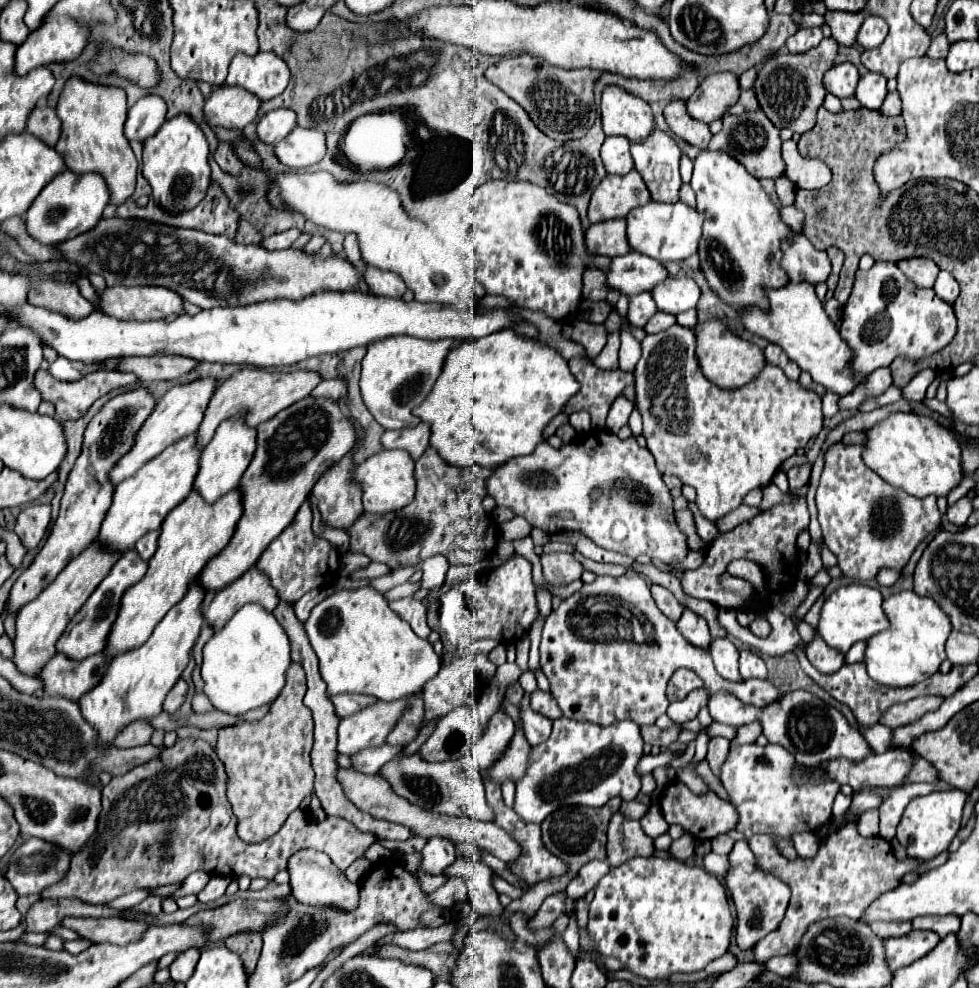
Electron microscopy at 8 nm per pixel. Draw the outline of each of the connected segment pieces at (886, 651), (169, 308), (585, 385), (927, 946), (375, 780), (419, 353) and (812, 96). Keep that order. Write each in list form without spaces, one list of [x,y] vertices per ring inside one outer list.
[[[913,590],[897,592],[883,604],[891,626],[867,642],[865,662],[869,676],[879,684],[895,688],[913,686],[927,680],[945,660],[945,642],[953,630],[949,616],[939,604],[935,604],[935,600],[919,596]]]
[[[113,286],[113,288],[107,288],[103,294],[101,294],[101,308],[105,314],[117,318],[117,320],[137,320],[137,322],[143,322],[143,320],[163,320],[171,314],[183,314],[185,308],[183,308],[183,298],[169,290],[169,288],[163,288],[163,286],[135,286],[135,288],[127,288],[127,286]]]
[[[571,358],[569,368],[581,384],[581,390],[567,402],[563,412],[571,414],[577,410],[587,410],[591,414],[593,430],[603,430],[609,406],[623,392],[625,386],[635,384],[635,374],[621,368],[601,370],[585,358]]]
[[[911,930],[905,936],[883,940],[889,970],[893,972],[901,966],[907,966],[907,964],[919,960],[929,950],[933,950],[937,946],[937,942],[939,942],[939,934],[935,934],[931,930]]]
[[[339,768],[337,770],[337,780],[341,782],[343,790],[349,794],[349,800],[359,810],[363,810],[363,812],[367,812],[367,814],[371,814],[375,818],[383,818],[383,820],[391,820],[391,822],[403,824],[417,836],[423,836],[423,838],[443,836],[443,838],[449,838],[449,840],[461,842],[461,844],[477,844],[479,848],[489,850],[491,854],[495,854],[503,862],[511,862],[511,860],[515,860],[519,856],[519,844],[515,844],[513,838],[509,838],[509,834],[505,834],[505,830],[495,826],[493,822],[471,820],[471,818],[465,818],[465,816],[445,816],[445,814],[441,816],[439,812],[423,810],[423,808],[407,802],[399,794],[395,794],[391,790],[391,784],[385,778],[381,778],[379,774],[359,774],[353,768],[347,768],[347,770]]]
[[[391,336],[383,340],[375,340],[367,346],[367,354],[363,358],[361,370],[361,396],[367,404],[373,418],[387,430],[417,426],[421,420],[413,416],[413,408],[419,406],[433,384],[437,382],[445,358],[453,346],[453,340],[421,340],[415,336]]]
[[[833,36],[823,38],[819,46],[803,52],[803,54],[785,54],[779,52],[775,58],[767,60],[763,68],[757,74],[755,80],[755,92],[757,100],[765,112],[765,116],[777,126],[777,128],[791,128],[793,132],[803,134],[815,124],[817,108],[823,104],[823,98],[827,94],[823,86],[823,74],[835,64],[835,56],[839,52],[839,44]]]

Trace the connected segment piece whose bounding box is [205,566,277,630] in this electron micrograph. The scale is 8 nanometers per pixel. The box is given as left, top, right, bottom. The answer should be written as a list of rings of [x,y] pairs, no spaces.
[[[255,566],[249,568],[239,580],[229,584],[225,590],[217,592],[205,618],[213,630],[221,630],[231,614],[247,602],[259,602],[265,610],[273,610],[277,602],[277,590],[271,586],[269,578],[263,576]]]

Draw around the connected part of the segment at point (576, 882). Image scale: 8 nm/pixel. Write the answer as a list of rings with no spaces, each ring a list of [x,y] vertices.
[[[595,860],[595,862],[589,862],[587,866],[583,866],[581,870],[579,870],[579,874],[569,882],[569,886],[567,886],[567,896],[571,898],[571,900],[579,900],[579,898],[583,898],[587,892],[591,892],[595,886],[597,886],[597,882],[607,874],[611,870],[611,866],[607,864],[607,862],[603,862],[603,860]]]

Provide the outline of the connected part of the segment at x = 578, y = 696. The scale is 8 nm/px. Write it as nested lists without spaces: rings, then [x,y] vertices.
[[[599,576],[595,582],[585,584],[571,598],[563,600],[563,604],[553,610],[545,622],[539,656],[541,668],[551,684],[551,694],[563,710],[563,716],[567,716],[569,720],[593,722],[599,726],[609,726],[621,720],[633,720],[641,726],[655,724],[655,720],[665,714],[669,706],[665,698],[665,686],[677,668],[693,670],[705,682],[707,692],[729,692],[753,706],[765,706],[767,702],[775,702],[781,696],[769,680],[729,682],[721,678],[711,662],[709,650],[687,642],[675,628],[675,622],[659,612],[643,576]]]

